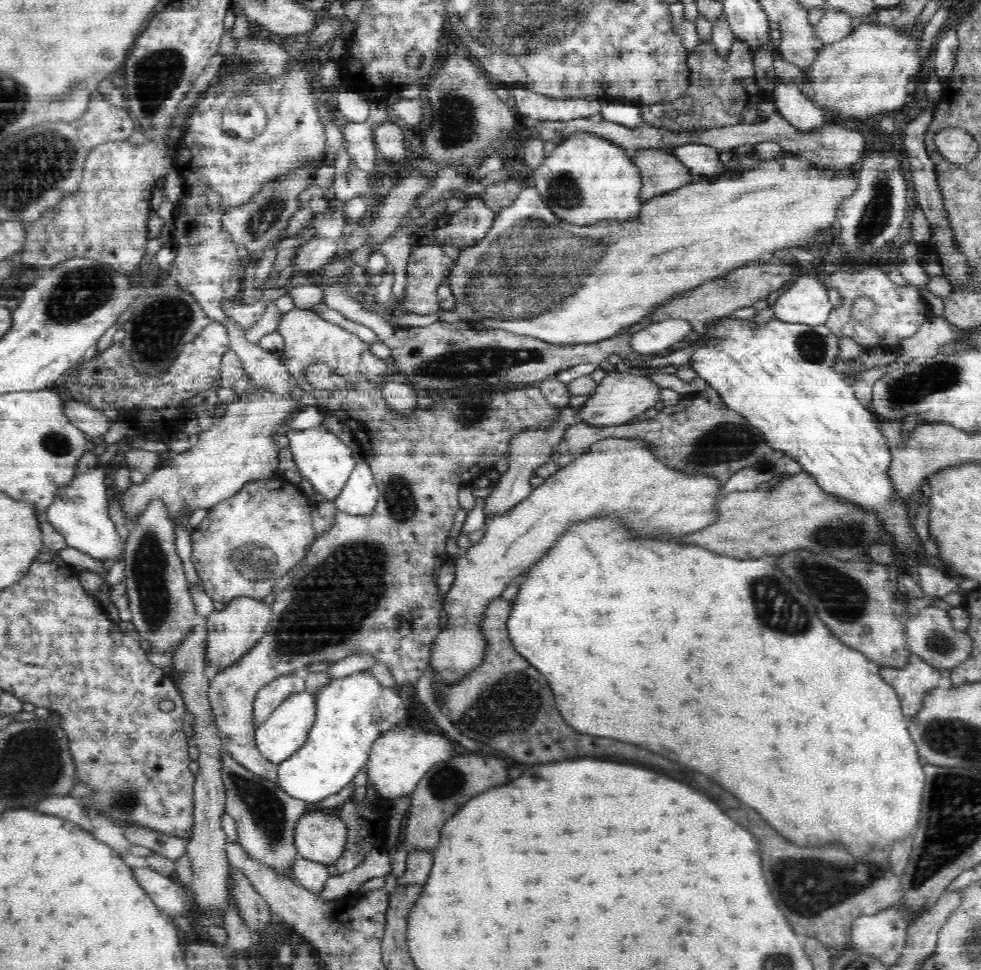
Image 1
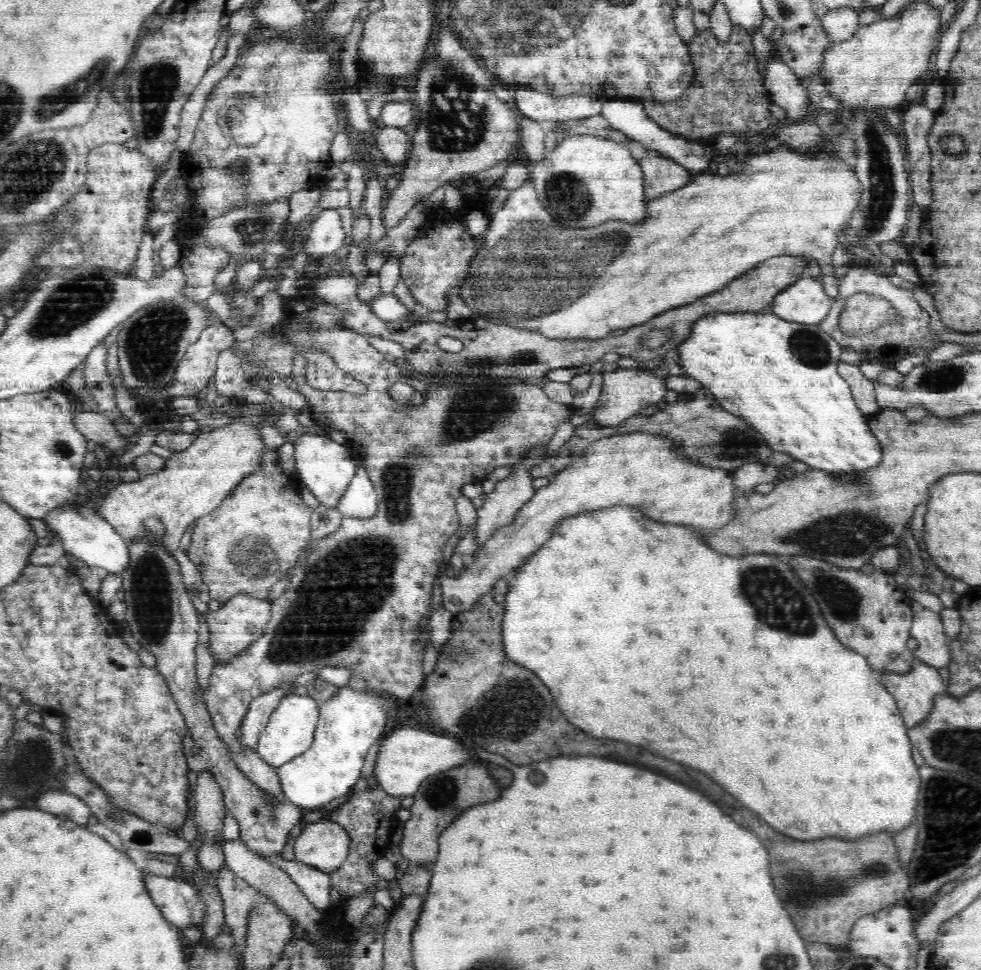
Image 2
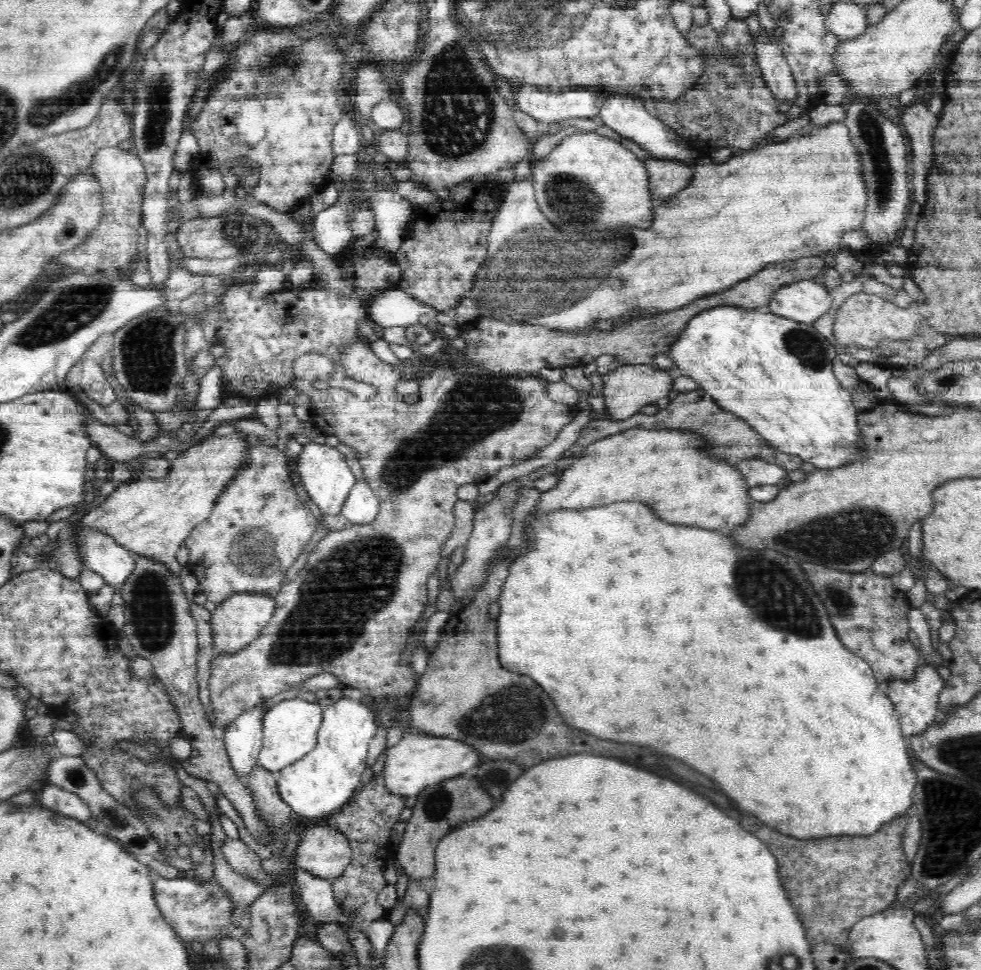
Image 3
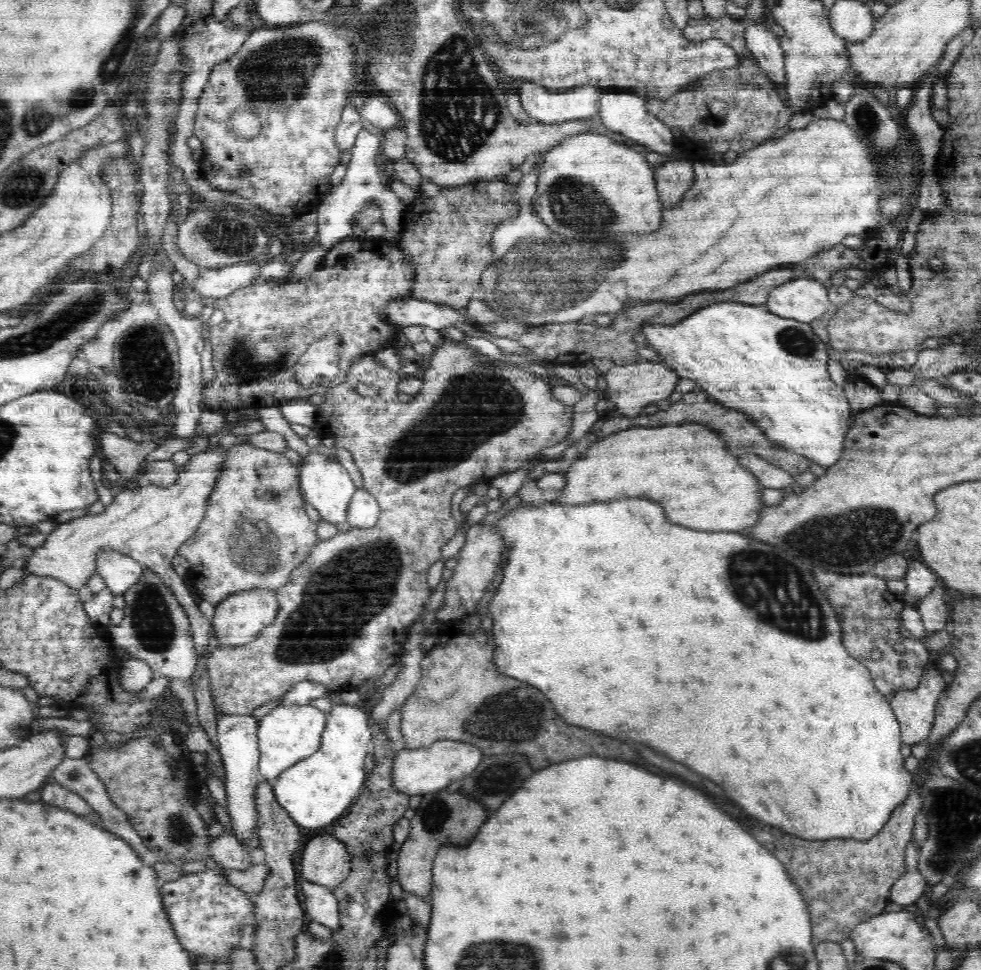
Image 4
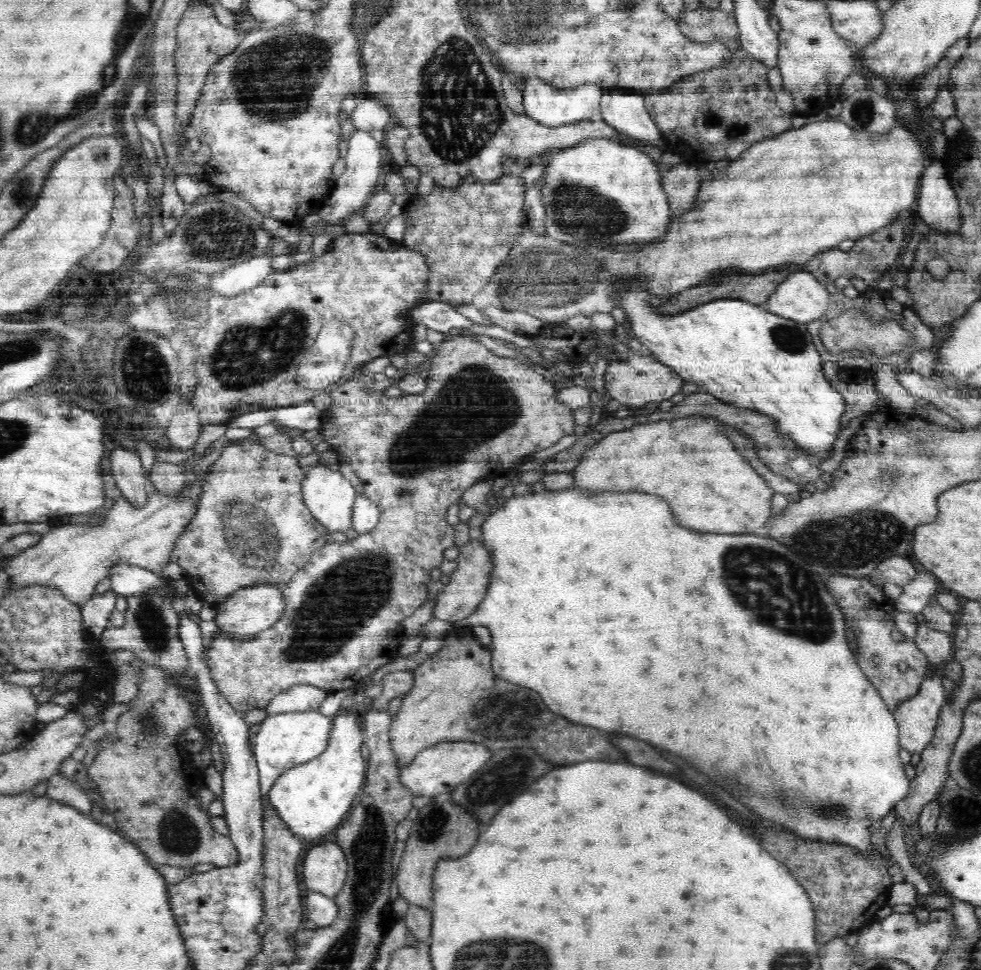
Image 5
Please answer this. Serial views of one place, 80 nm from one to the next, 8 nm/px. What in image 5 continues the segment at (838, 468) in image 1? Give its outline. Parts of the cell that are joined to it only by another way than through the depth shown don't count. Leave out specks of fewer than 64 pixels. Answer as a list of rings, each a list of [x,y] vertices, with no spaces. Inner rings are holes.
[[[629,286],[628,290],[617,300],[617,307],[624,311],[627,322],[629,322],[633,328],[631,334],[642,342],[643,349],[650,350],[657,361],[669,366],[674,372],[677,372],[684,381],[698,385],[701,391],[710,393],[714,398],[728,403],[730,406],[750,409],[751,411],[770,416],[770,418],[776,421],[778,433],[782,433],[782,435],[788,436],[788,439],[792,439],[797,448],[803,450],[804,456],[818,457],[824,461],[832,457],[832,452],[834,452],[833,446],[834,443],[836,443],[835,440],[841,428],[841,418],[845,411],[846,403],[841,393],[835,388],[832,388],[829,380],[822,374],[821,365],[823,360],[821,359],[820,352],[817,351],[816,345],[812,343],[812,336],[810,336],[806,324],[778,316],[768,309],[762,308],[760,305],[740,299],[714,300],[714,302],[702,304],[702,306],[690,310],[690,312],[684,311],[680,315],[658,315],[658,312],[654,311],[654,306],[648,302],[650,295],[650,291],[648,291],[646,287]]]

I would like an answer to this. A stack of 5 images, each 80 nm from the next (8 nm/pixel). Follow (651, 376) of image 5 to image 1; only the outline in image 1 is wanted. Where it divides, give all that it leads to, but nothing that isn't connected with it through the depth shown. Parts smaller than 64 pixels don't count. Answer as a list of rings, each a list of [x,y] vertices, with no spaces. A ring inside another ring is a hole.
[[[607,372],[589,397],[591,399],[579,408],[578,415],[583,422],[598,427],[618,426],[642,418],[648,408],[656,406],[660,400],[660,387],[648,376]]]

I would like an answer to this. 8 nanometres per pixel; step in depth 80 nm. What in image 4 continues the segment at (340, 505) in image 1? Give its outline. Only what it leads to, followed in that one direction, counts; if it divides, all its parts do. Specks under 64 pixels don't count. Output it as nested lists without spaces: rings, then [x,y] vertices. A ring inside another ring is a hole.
[[[364,488],[356,489],[347,508],[347,522],[354,528],[372,528],[381,511],[374,495]]]

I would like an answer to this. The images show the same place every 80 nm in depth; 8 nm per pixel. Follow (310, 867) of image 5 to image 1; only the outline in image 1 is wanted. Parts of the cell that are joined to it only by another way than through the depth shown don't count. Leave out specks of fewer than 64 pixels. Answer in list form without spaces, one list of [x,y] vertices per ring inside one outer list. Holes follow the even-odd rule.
[[[314,810],[314,814],[298,818],[293,843],[300,857],[328,866],[342,856],[346,836],[347,828],[340,816]]]

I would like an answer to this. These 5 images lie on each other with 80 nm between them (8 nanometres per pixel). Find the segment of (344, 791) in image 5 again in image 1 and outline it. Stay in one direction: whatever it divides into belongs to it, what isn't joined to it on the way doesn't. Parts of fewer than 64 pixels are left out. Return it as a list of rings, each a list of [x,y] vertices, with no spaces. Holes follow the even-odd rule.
[[[352,672],[350,676],[344,678],[334,678],[330,686],[326,686],[316,703],[316,724],[312,726],[306,742],[298,752],[294,752],[290,758],[282,760],[278,764],[278,784],[282,790],[292,798],[299,798],[308,805],[316,805],[319,801],[340,792],[346,788],[354,778],[360,768],[366,764],[367,753],[370,752],[372,742],[378,740],[386,730],[394,729],[394,724],[404,720],[406,710],[402,708],[402,698],[396,694],[390,687],[382,688],[380,683],[376,682],[374,676],[370,674],[360,674]]]

